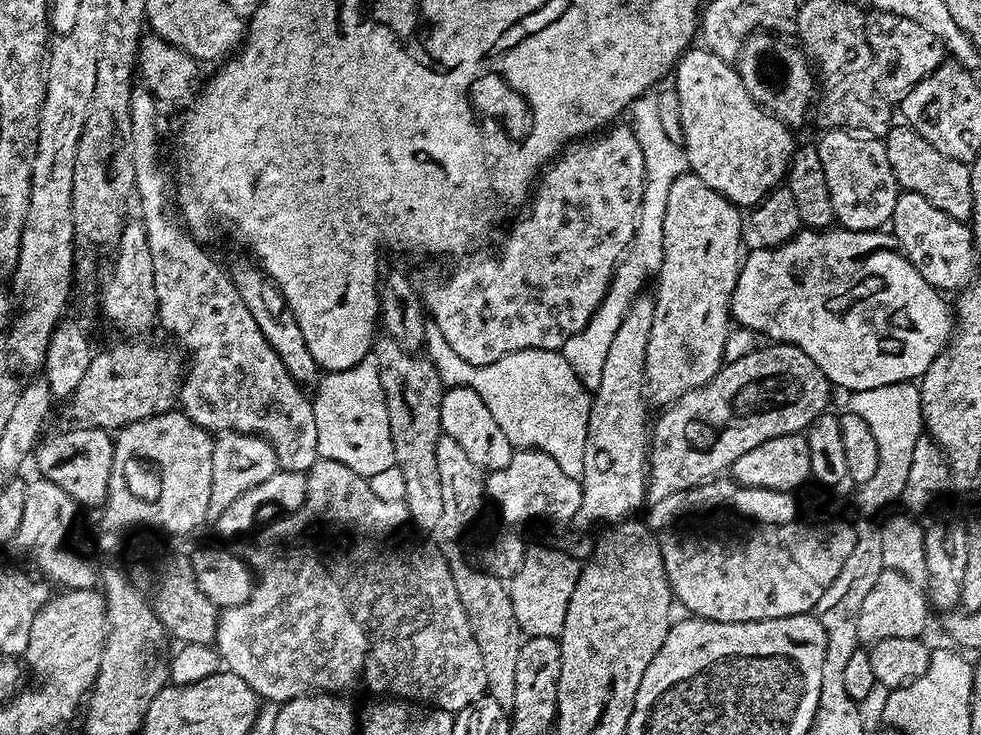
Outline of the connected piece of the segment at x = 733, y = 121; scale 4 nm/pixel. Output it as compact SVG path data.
M703 46L689 47L676 63L675 76L676 96L680 99L680 124L684 127L682 143L684 153L688 155L689 169L737 208L751 209L785 179L792 153L798 147L797 141L792 141L793 129L750 98L740 73L725 57Z

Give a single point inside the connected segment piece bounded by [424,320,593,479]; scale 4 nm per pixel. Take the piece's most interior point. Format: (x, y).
(534, 395)

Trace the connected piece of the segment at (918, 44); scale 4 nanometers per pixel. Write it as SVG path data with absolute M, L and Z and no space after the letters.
M877 10L869 11L866 16L866 34L872 51L876 87L889 102L903 101L915 84L931 74L946 59L941 38L926 25L908 17Z

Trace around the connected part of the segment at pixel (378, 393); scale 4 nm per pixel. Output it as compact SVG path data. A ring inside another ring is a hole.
M365 358L345 371L325 373L316 390L316 398L314 396L311 403L318 426L318 450L322 462L342 466L369 484L381 474L400 467L390 438L390 418L386 414L380 369L373 359Z

